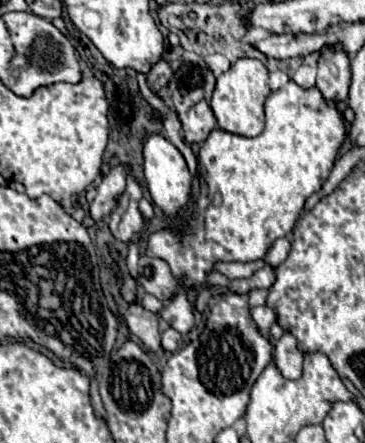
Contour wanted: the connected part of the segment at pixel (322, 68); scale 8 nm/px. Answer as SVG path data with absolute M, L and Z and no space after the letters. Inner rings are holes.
M337 48L323 50L317 66L317 88L325 100L347 100L349 80L349 56Z

